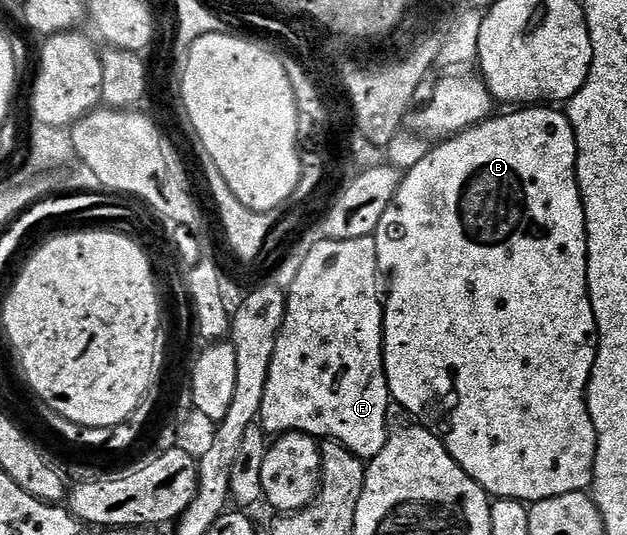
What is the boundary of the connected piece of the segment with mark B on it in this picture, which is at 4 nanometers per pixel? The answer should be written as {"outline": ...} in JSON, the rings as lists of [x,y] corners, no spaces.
{"outline":[[[523,106],[518,110],[507,110],[504,116],[492,115],[490,118],[481,121],[480,124],[475,124],[472,128],[460,132],[458,136],[436,143],[430,149],[427,157],[421,158],[421,162],[406,171],[396,196],[388,209],[385,210],[384,217],[381,218],[380,224],[376,226],[373,233],[380,269],[387,271],[388,268],[391,271],[391,293],[386,293],[383,306],[383,369],[387,375],[387,385],[391,391],[391,399],[398,407],[400,404],[405,411],[420,416],[423,419],[420,421],[430,425],[447,447],[447,453],[459,463],[461,470],[465,470],[465,474],[473,477],[487,491],[488,496],[492,498],[522,500],[528,505],[532,505],[545,498],[557,498],[561,494],[573,494],[574,492],[590,489],[595,478],[595,455],[599,445],[599,435],[595,433],[595,423],[591,417],[591,412],[587,409],[587,383],[591,381],[591,371],[599,353],[599,327],[593,314],[591,289],[589,287],[589,221],[585,218],[583,199],[579,193],[579,179],[575,173],[578,153],[575,130],[571,125],[571,120],[567,117],[566,111],[560,110],[558,107]]]}

